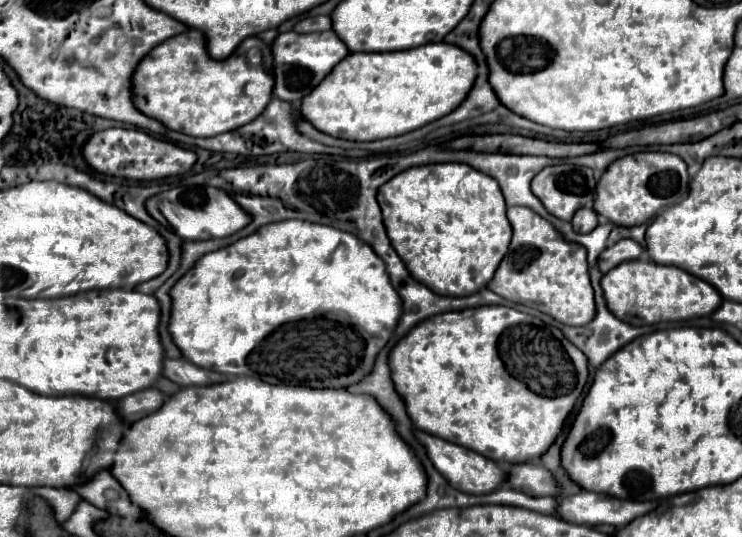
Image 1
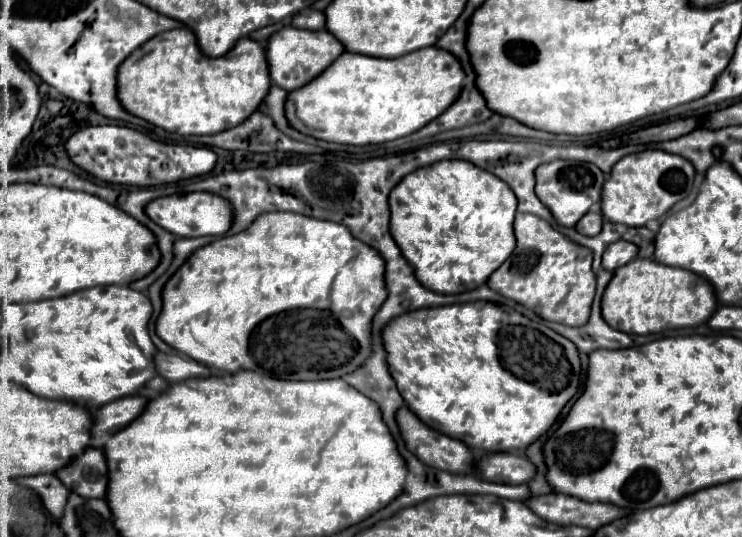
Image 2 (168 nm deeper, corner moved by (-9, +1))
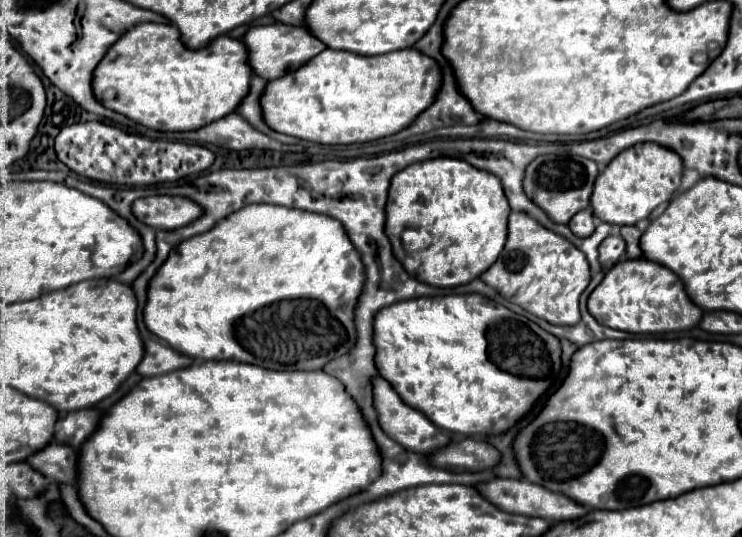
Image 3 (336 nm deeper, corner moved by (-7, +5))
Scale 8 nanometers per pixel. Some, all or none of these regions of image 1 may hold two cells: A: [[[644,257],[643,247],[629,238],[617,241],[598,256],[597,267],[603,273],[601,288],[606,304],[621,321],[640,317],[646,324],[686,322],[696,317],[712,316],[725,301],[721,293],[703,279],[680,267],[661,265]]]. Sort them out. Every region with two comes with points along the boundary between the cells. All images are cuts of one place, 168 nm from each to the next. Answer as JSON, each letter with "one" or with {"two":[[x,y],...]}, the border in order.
{"A":{"two":[[644,258],[624,260],[603,274]]}}

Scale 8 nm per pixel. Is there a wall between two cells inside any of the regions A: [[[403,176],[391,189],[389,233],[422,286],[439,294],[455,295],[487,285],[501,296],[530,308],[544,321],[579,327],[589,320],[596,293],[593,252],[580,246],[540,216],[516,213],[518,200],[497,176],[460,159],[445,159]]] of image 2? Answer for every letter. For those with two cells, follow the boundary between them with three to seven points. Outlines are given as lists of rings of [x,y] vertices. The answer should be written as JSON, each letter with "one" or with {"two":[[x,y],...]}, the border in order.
{"A":{"two":[[516,213],[512,226],[514,248],[486,279],[486,284]]}}

